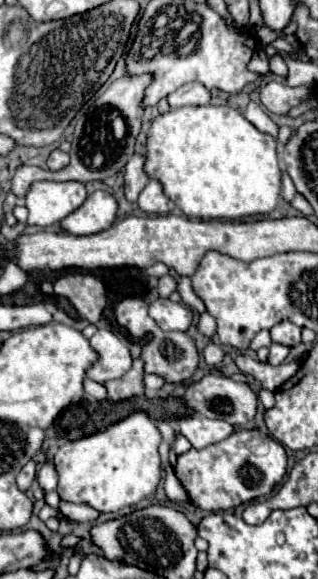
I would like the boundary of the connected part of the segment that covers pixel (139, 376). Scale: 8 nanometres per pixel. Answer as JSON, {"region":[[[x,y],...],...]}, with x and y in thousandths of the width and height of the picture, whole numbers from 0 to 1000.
{"region":[[[418,620],[418,634],[362,658],[324,661],[336,672],[336,686],[349,693],[393,693],[406,686],[450,682],[450,627],[443,620]]]}

